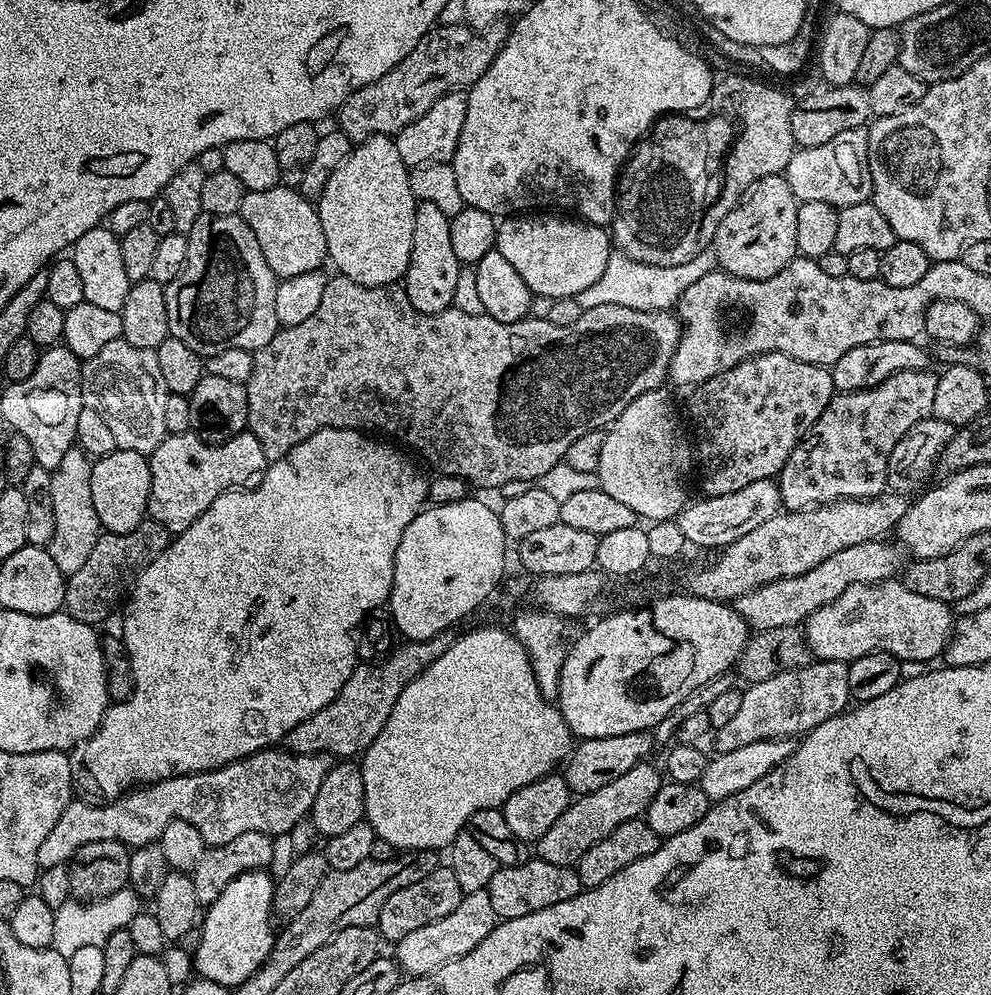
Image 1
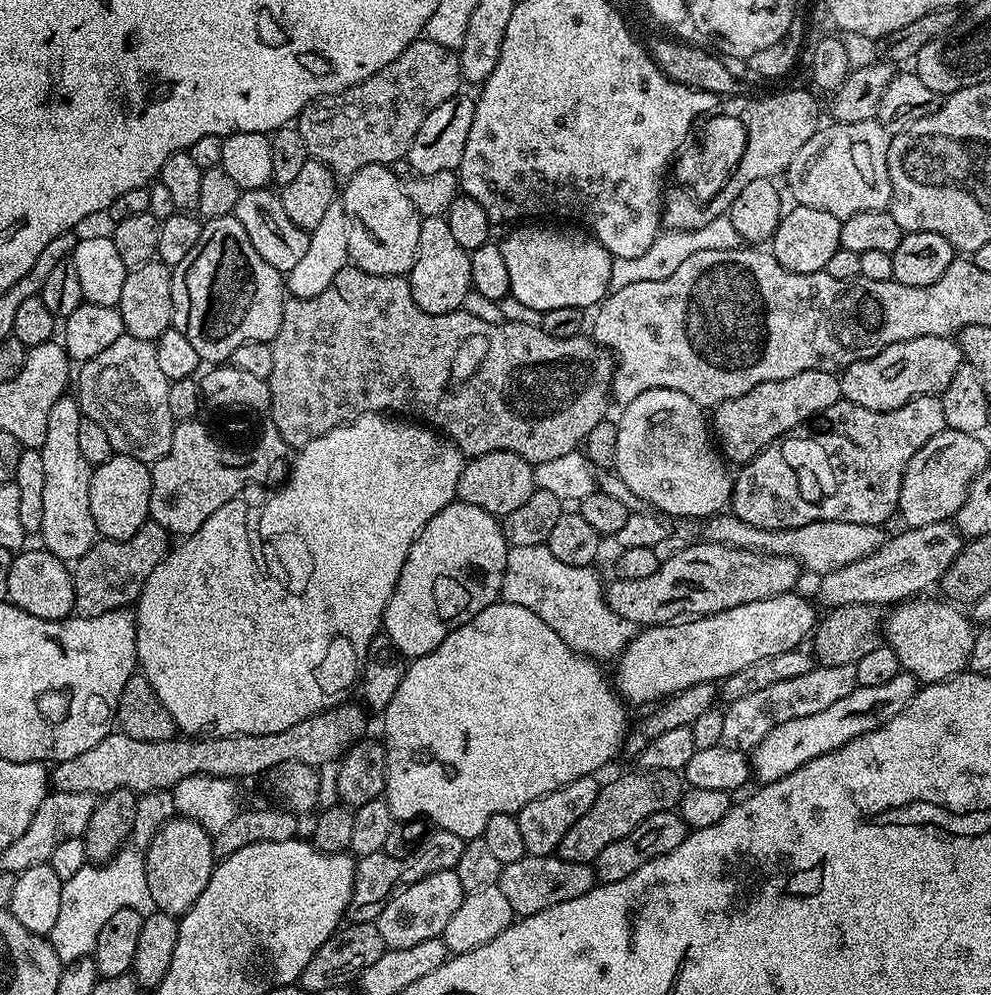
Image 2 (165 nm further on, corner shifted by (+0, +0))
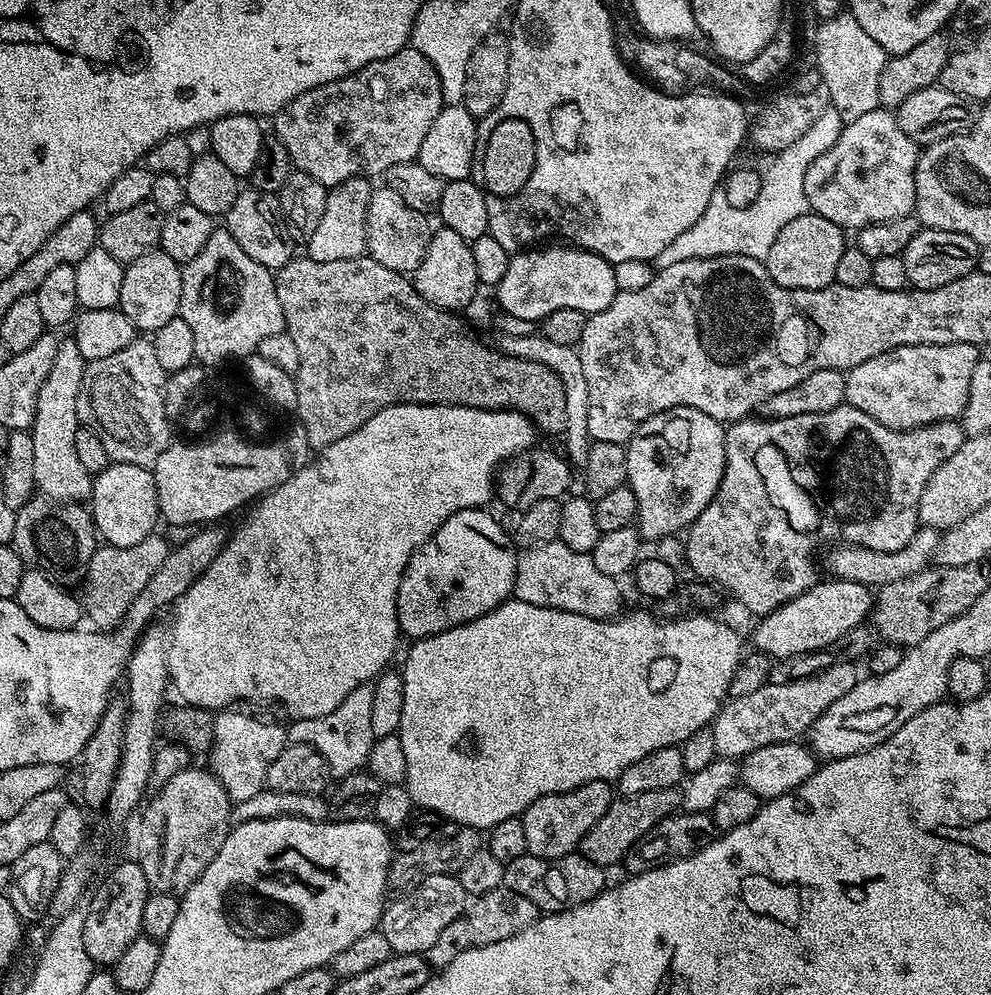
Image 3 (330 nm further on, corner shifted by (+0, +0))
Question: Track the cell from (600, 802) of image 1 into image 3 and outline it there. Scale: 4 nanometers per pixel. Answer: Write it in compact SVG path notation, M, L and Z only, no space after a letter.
M679 787L667 788L666 790L650 790L647 794L638 794L637 796L626 796L613 799L612 805L590 826L586 838L582 838L578 852L590 862L601 866L608 864L619 865L623 861L624 855L658 822L662 822L667 816L674 816L682 808L682 792Z

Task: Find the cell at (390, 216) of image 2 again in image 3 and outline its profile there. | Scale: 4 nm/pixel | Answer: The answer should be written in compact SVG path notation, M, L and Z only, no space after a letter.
M380 186L373 191L368 209L366 210L366 249L367 255L372 256L382 266L390 266L390 270L405 274L415 273L426 254L426 246L430 235L428 228L429 217L418 210L410 210L406 202L394 190Z

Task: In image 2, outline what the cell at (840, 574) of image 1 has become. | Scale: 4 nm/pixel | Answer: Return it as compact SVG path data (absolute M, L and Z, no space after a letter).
M943 520L934 522L934 526L922 526L921 528L905 527L896 537L889 539L874 554L866 558L858 558L858 562L850 562L850 566L842 566L833 572L823 573L820 580L819 603L828 608L837 608L847 604L874 604L877 606L895 606L905 600L911 600L917 594L924 594L928 587L939 585L942 574L950 570L950 562L958 558L966 543L955 523Z

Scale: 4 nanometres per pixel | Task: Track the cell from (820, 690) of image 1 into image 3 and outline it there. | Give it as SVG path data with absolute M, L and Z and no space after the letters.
M852 662L832 664L810 677L782 682L781 685L767 683L762 690L754 690L754 694L731 697L710 725L717 757L739 761L756 748L803 737L812 723L838 702L838 698L854 690L858 679L856 668Z

